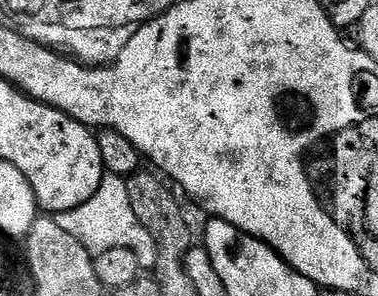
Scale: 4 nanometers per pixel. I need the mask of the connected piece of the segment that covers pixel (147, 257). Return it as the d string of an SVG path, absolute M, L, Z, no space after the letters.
M105 175L94 190L94 198L90 202L82 202L69 212L55 213L54 219L66 234L78 238L82 246L88 252L99 254L106 250L125 248L134 250L141 269L152 270L156 267L156 244L152 241L152 235L145 230L142 222L138 222L138 214L134 214L134 206L130 206L130 194L128 193L128 181L122 176Z

